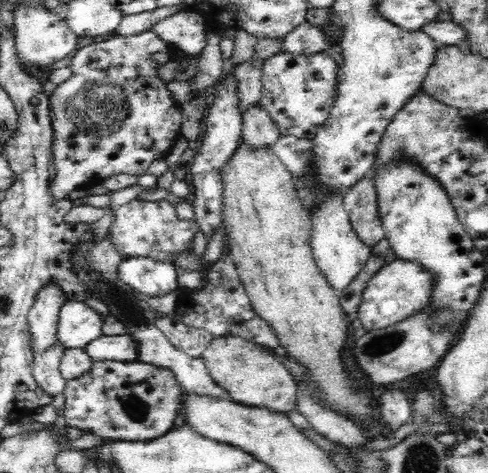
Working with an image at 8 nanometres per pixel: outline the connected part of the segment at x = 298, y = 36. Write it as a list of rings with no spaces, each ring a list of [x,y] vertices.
[[[306,20],[299,24],[282,39],[281,52],[284,53],[309,55],[320,51],[325,51],[336,61],[338,66],[337,74],[341,79],[345,72],[343,72],[343,56],[340,44],[328,44],[324,33],[310,24],[310,22]]]

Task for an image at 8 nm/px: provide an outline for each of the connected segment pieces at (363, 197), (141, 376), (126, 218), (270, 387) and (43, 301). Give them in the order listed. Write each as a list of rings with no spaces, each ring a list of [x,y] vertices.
[[[363,176],[343,196],[343,206],[349,215],[355,234],[372,249],[385,238],[381,217],[379,216],[378,193],[374,179]]]
[[[104,360],[104,361],[94,361],[92,366],[85,372],[82,373],[78,378],[70,379],[66,381],[65,389],[63,394],[65,396],[65,405],[60,412],[62,418],[60,421],[66,422],[67,426],[79,428],[83,432],[90,432],[100,438],[106,440],[116,440],[116,441],[147,441],[152,439],[157,439],[159,436],[166,434],[170,429],[173,428],[174,419],[176,415],[179,414],[179,406],[181,405],[181,400],[183,399],[183,394],[185,391],[180,386],[180,383],[174,378],[174,375],[169,370],[165,368],[158,368],[153,364],[144,364],[140,361],[114,361],[114,360]]]
[[[134,199],[114,212],[115,220],[110,227],[108,240],[111,240],[113,248],[123,259],[142,256],[173,263],[176,254],[192,250],[194,236],[200,230],[195,221],[178,219],[175,206],[165,199],[159,201]]]
[[[239,336],[212,338],[201,359],[214,382],[226,389],[230,399],[251,407],[267,408],[279,413],[288,413],[297,408],[297,384],[289,369],[282,364],[271,350],[262,350],[260,346]]]
[[[50,285],[36,294],[29,310],[31,348],[36,354],[46,352],[58,342],[57,328],[60,309],[66,302],[66,294],[56,285]]]

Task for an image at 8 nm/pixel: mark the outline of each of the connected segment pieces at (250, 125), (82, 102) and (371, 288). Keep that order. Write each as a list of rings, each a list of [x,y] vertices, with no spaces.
[[[260,103],[249,106],[241,115],[241,138],[246,141],[246,145],[271,148],[271,144],[281,135],[278,125],[272,121],[268,111],[264,111]]]
[[[147,30],[138,33],[136,36],[120,36],[114,34],[107,40],[94,42],[78,49],[72,57],[72,76],[59,84],[49,96],[50,99],[50,117],[52,117],[52,126],[54,127],[54,140],[52,144],[53,162],[56,168],[56,174],[49,180],[49,191],[55,200],[67,200],[70,192],[79,188],[92,187],[97,182],[102,182],[105,178],[115,174],[146,174],[150,166],[155,161],[164,160],[169,150],[174,146],[179,136],[181,135],[182,109],[180,103],[171,97],[171,92],[167,89],[167,83],[161,78],[158,78],[157,68],[165,62],[172,61],[172,56],[175,48],[168,44],[165,40],[154,32]]]
[[[395,259],[386,262],[386,266],[367,283],[362,302],[358,306],[358,316],[368,332],[392,326],[429,303],[430,293],[434,290],[434,273],[424,269],[420,264],[409,260]]]

